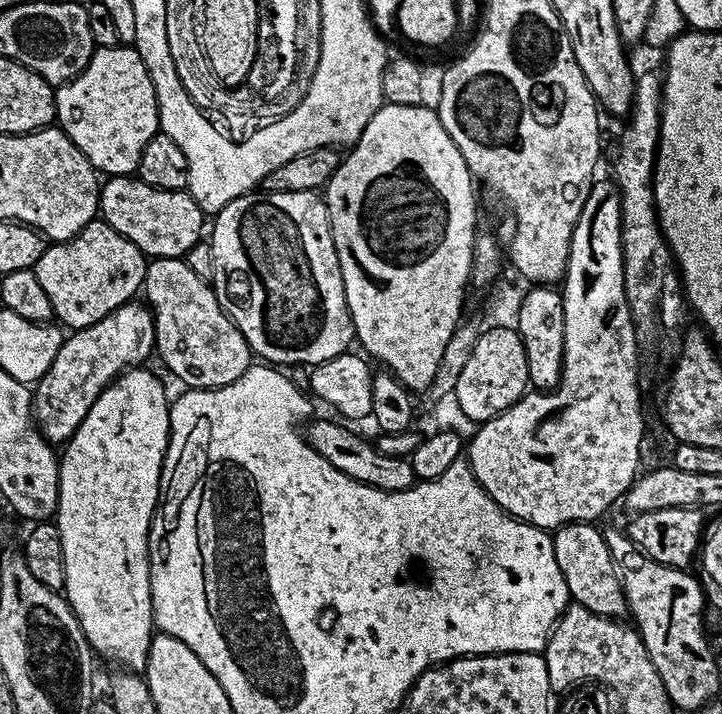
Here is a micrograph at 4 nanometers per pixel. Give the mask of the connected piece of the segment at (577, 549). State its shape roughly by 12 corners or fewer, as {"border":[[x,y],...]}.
{"border":[[595,523],[552,536],[569,597],[599,616],[628,612],[622,576]]}

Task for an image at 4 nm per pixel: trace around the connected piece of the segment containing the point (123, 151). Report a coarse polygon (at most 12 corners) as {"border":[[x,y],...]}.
{"border":[[135,47],[96,48],[55,93],[60,131],[111,178],[160,115]]}

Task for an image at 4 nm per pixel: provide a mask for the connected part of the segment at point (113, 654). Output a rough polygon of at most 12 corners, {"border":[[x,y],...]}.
{"border":[[147,367],[63,445],[62,589],[97,657],[148,667],[170,396]]}

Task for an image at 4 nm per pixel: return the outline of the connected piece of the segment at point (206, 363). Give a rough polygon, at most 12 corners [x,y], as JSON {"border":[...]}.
{"border":[[152,258],[155,355],[221,388],[254,353],[187,259]]}

